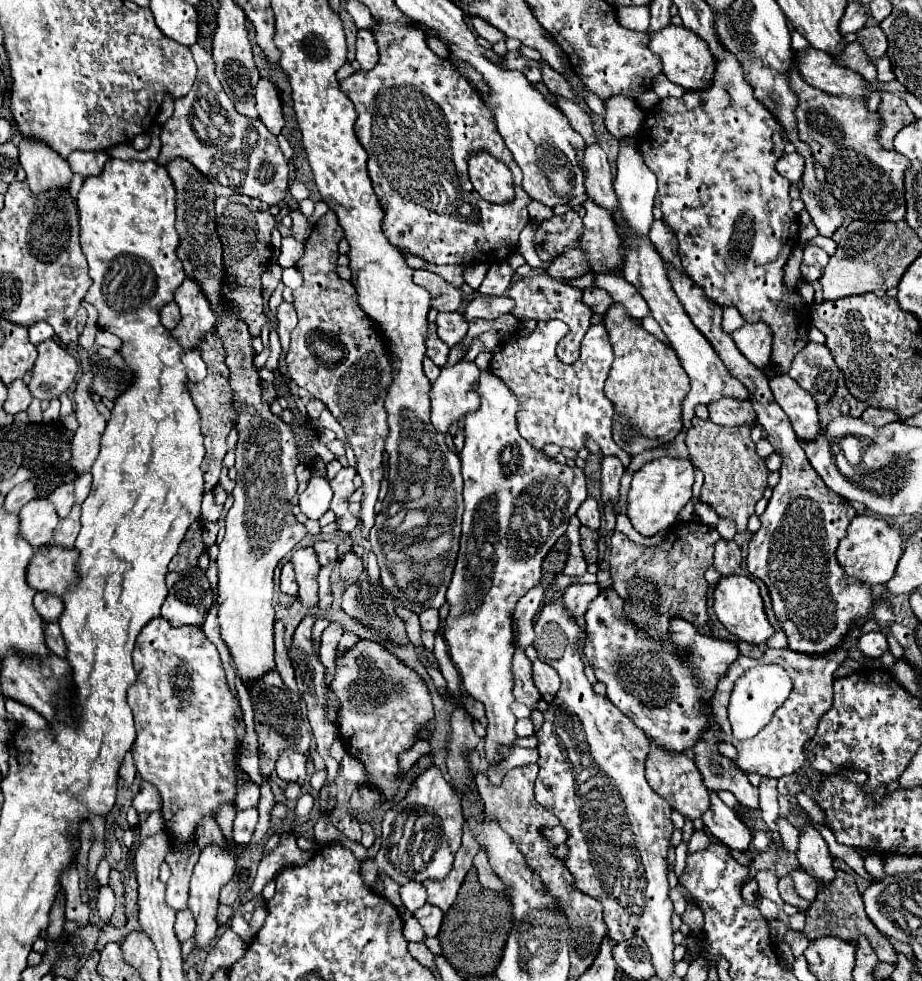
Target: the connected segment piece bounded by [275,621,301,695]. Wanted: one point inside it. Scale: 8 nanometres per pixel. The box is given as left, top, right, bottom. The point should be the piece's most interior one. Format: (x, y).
(282, 664)

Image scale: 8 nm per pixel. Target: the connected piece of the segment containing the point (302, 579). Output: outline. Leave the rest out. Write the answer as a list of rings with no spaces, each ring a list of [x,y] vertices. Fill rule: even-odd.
[[[301,547],[293,553],[291,563],[295,567],[297,583],[299,583],[299,597],[303,599],[305,607],[317,605],[317,573],[321,569],[313,547]]]

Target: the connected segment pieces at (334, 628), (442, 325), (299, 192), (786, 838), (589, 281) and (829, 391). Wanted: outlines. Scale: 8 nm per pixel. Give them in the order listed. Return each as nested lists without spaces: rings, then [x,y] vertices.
[[[333,623],[333,625],[331,625],[329,629],[325,629],[323,635],[321,635],[321,645],[319,645],[319,649],[323,649],[323,651],[321,651],[321,661],[323,661],[325,673],[327,673],[327,685],[329,685],[331,679],[333,679],[333,655],[335,655],[335,651],[337,651],[337,643],[339,643],[341,635],[343,635],[343,627],[341,627],[339,623]]]
[[[447,311],[437,315],[437,335],[449,347],[457,345],[467,333],[467,321],[459,311]]]
[[[289,159],[289,191],[297,201],[301,201],[301,199],[305,199],[309,195],[307,187],[295,177],[295,165],[293,165],[291,159]]]
[[[777,817],[777,827],[779,827],[779,833],[781,833],[785,847],[791,853],[795,853],[795,849],[797,849],[797,829],[795,829],[795,825],[789,823],[787,817]]]
[[[589,272],[583,277],[573,279],[559,279],[560,282],[570,285],[574,288],[585,289],[594,286],[595,273]]]
[[[809,341],[807,347],[803,347],[795,355],[789,375],[803,389],[807,389],[815,397],[817,403],[825,403],[835,393],[839,367],[833,361],[833,355],[827,349],[827,345],[819,345],[819,343]]]

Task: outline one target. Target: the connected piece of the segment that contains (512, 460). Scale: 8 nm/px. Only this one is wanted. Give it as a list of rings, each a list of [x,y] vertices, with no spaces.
[[[483,369],[477,381],[477,393],[481,399],[481,407],[477,413],[465,415],[465,447],[459,453],[461,457],[461,475],[465,479],[465,487],[463,487],[463,497],[465,497],[465,511],[463,511],[463,535],[461,535],[461,549],[459,549],[459,557],[457,557],[457,565],[455,565],[455,573],[451,579],[451,585],[447,589],[447,601],[451,605],[447,621],[445,621],[445,629],[443,629],[443,637],[447,641],[449,647],[449,655],[453,659],[453,663],[457,665],[457,671],[461,675],[461,683],[463,689],[475,697],[477,701],[481,701],[487,709],[487,719],[489,719],[489,727],[487,727],[487,737],[485,737],[485,751],[487,751],[487,759],[489,763],[499,763],[501,757],[497,753],[497,745],[513,745],[515,741],[515,715],[511,713],[509,705],[515,701],[513,697],[513,685],[515,685],[515,675],[511,673],[513,669],[513,653],[515,653],[515,643],[513,643],[513,609],[515,603],[535,585],[539,585],[541,579],[541,563],[543,557],[549,553],[549,549],[555,545],[555,541],[567,531],[567,523],[569,519],[575,515],[575,511],[579,509],[579,505],[589,497],[587,495],[587,477],[579,467],[569,467],[563,463],[557,463],[555,459],[547,457],[543,451],[537,451],[535,447],[531,447],[517,431],[517,411],[519,411],[519,397],[515,397],[515,393],[511,393],[511,389],[507,389],[507,385],[503,385],[503,381],[499,381],[499,377],[495,377],[495,373],[491,373],[489,369]]]

